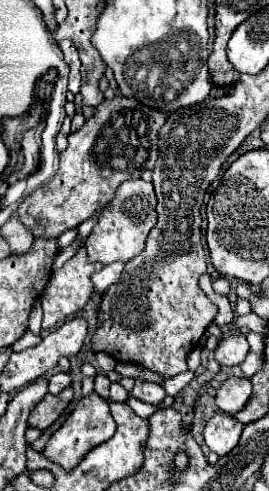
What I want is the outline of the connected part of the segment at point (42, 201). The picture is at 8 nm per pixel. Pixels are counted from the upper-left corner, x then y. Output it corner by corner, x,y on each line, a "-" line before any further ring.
117,93
113,99
105,99
101,105
95,107
95,115
85,121
85,125
69,135
69,147
59,153
61,165
57,175
47,183
37,187
29,197
23,199
19,205
17,213
21,217
21,223
33,231
35,237
45,237
45,239
55,239
59,237
65,229
77,227
93,213
107,205
117,187
127,181
127,179
139,179
141,173
149,167
153,171
157,155
159,155
159,129
165,123
167,115
163,111
157,111
155,107
145,107
143,103
137,103
137,99
129,99
121,93

